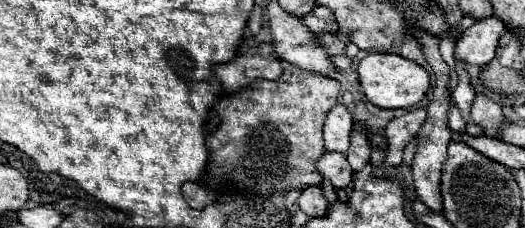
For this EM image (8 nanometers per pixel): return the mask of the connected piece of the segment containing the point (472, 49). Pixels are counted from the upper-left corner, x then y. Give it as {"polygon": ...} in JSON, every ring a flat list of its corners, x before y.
{"polygon":[[494,16,476,20,468,30,460,34,454,46,454,58,464,64,486,66,494,58,498,40,504,30,504,22]]}

